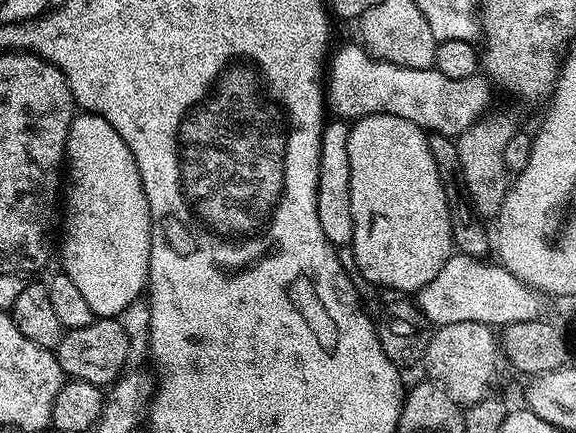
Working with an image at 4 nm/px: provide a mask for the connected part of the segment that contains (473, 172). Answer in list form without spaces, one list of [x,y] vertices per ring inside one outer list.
[[[484,116],[475,122],[473,127],[469,127],[457,138],[457,155],[461,159],[459,170],[463,173],[463,188],[467,190],[467,195],[471,199],[471,204],[475,206],[476,213],[484,219],[491,219],[496,216],[505,199],[509,188],[509,174],[505,167],[505,146],[509,144],[509,139],[517,132],[517,125],[514,125],[507,117]]]

